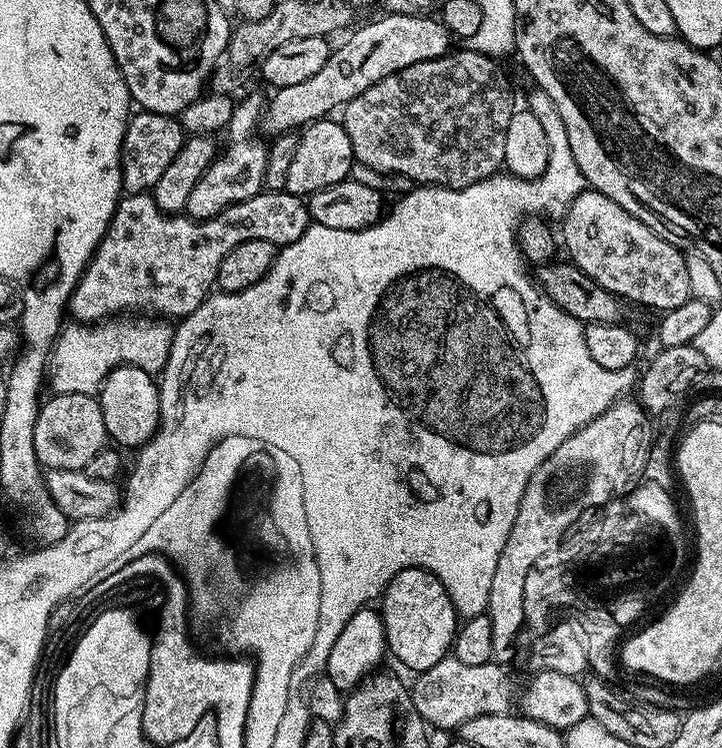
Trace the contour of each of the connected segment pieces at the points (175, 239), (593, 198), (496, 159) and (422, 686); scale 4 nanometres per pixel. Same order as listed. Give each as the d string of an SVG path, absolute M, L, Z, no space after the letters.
M262 190L258 195L222 210L222 214L209 220L193 220L187 214L164 212L148 192L133 192L125 195L117 204L102 242L97 246L82 278L76 283L72 297L68 299L67 311L73 321L91 326L117 314L135 313L135 308L153 308L156 311L153 313L164 318L189 316L208 299L216 283L218 266L222 266L222 258L226 258L226 254L234 250L234 246L242 246L242 242L251 240L270 242L277 246L293 244L298 242L298 238L302 238L302 234L306 234L311 223L312 216L308 212L307 199L290 194L286 190Z
M591 190L579 192L578 198L574 198L574 202L564 213L562 223L564 223L562 244L563 247L564 244L568 247L567 259L578 265L586 274L590 274L590 278L594 278L598 286L610 290L621 300L625 302L633 300L634 303L645 304L648 308L667 310L682 306L682 302L686 302L692 296L690 274L686 274L685 253L676 244L666 242L666 238L654 234L650 226L638 222L638 218L622 210L618 202L610 202L606 194Z
M456 50L387 75L381 82L344 105L341 124L350 137L353 159L380 173L406 175L420 186L464 189L495 175L504 163L506 130L516 111L507 78L498 73L493 57L469 50Z
M449 654L434 666L430 666L430 670L419 673L415 677L416 681L411 681L410 691L412 693L412 701L418 710L419 716L422 717L426 724L430 725L433 729L442 728L444 730L452 729L453 731L463 721L478 717L479 714L505 714L511 709L508 708L511 704L513 707L512 680L508 677L508 670L505 665L495 662L470 666L466 662L462 662L455 655Z

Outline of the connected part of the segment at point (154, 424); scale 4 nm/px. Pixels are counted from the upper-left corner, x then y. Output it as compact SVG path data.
M128 364L113 368L99 388L98 399L109 441L121 449L143 448L160 428L160 390L153 373Z

